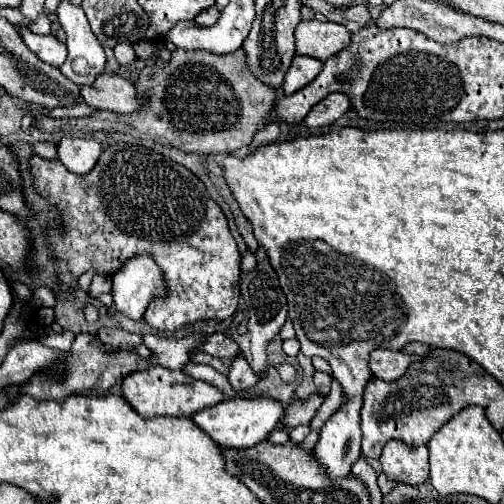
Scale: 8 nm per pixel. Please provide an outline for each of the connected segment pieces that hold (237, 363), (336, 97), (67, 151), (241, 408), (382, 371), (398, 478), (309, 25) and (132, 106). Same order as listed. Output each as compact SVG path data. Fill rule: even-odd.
M240 355L232 361L230 365L230 373L228 373L228 381L236 391L246 391L250 387L254 387L258 383L258 377L254 375L254 371L250 369L250 365L246 363L246 359Z
M332 93L326 99L322 99L318 105L314 105L310 109L310 113L306 115L306 125L308 127L322 127L322 125L330 125L332 121L336 121L338 117L344 115L344 111L350 107L350 99L344 93Z
M62 139L58 143L58 159L72 173L88 173L102 153L102 145L94 139Z
M234 397L218 403L216 407L208 407L204 411L198 411L192 421L210 435L210 439L222 447L236 447L236 449L246 449L254 447L262 441L268 439L268 435L274 429L282 429L282 419L284 419L286 405L280 403L278 399L244 399L244 397Z
M376 349L370 355L370 369L374 377L382 381L396 381L400 379L412 363L422 363L424 355L404 353L404 351L388 351L388 349Z
M388 441L380 455L382 471L388 479L406 485L418 485L428 479L428 449L426 445L406 445Z
M302 21L296 27L296 53L308 55L320 61L330 59L344 47L348 47L352 33L338 23L320 23L320 21Z
M112 73L98 75L92 87L80 87L80 97L88 107L106 109L114 113L130 113L140 107L136 101L134 83Z

